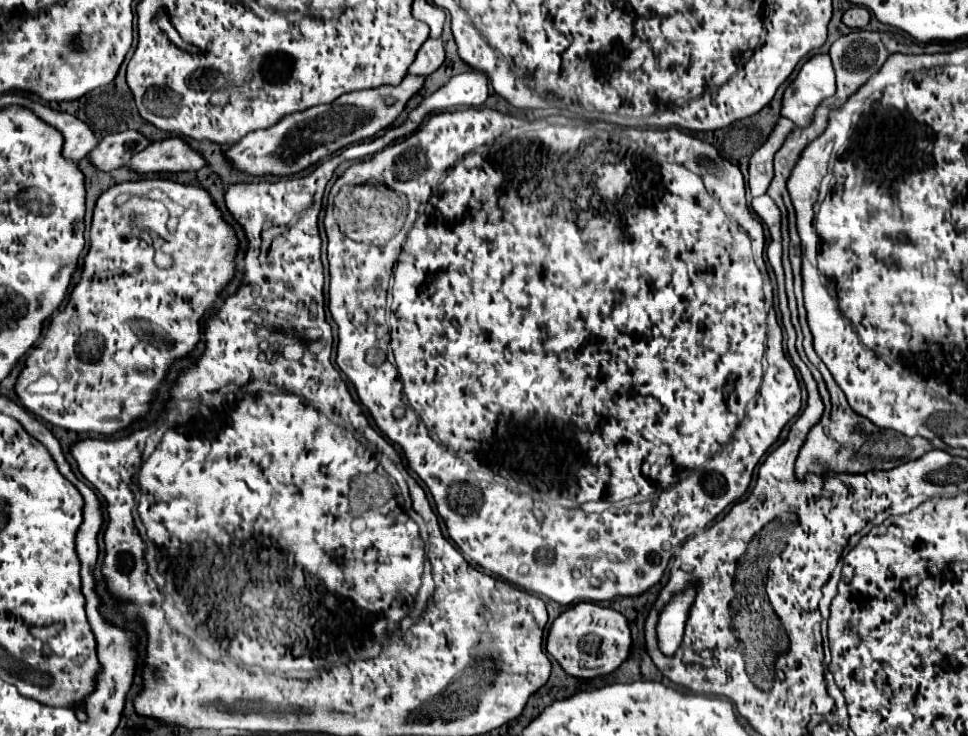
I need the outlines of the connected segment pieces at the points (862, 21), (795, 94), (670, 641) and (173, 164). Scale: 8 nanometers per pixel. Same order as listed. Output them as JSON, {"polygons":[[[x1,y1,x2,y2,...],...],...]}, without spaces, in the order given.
{"polygons":[[[850,7,844,15,842,21,850,27,850,29,864,29,870,23,870,13,864,7]],[[814,55,802,65,796,79,784,91,782,115,804,129,814,121,818,105,834,93,836,77,830,55]],[[690,589,690,593,682,593,682,597,674,597,674,601,670,601,666,609,662,609,658,623,658,641,664,655,674,655,680,649,686,613,690,611,692,601,694,589]],[[168,137,162,141,154,141,142,153,138,153,130,167,138,173,160,173,160,171,198,171,206,167,208,161,202,153,194,151,184,139]]]}

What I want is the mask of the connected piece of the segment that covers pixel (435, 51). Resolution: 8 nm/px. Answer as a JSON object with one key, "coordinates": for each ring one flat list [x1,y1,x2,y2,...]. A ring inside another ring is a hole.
{"coordinates":[[428,39,418,51,418,57,410,65,410,75,430,75,444,63,444,43,442,39]]}

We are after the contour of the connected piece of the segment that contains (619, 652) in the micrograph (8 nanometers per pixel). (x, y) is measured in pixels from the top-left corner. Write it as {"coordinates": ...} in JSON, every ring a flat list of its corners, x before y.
{"coordinates":[[580,601,568,611,564,611,550,627,546,649,562,665,562,669,580,679,592,679,598,675,608,675,618,669,630,655,632,635,628,619,610,607,600,607,590,601]]}

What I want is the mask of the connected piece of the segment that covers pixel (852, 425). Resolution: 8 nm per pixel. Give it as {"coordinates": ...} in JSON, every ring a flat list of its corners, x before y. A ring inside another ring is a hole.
{"coordinates":[[828,367,820,369,828,391,832,395,832,425,828,429,828,433,820,433,820,435,810,435,804,443,804,447,800,449,800,457,796,461,798,465,798,477,804,477,806,473,818,473,824,475,826,471,848,471,848,473,866,473,872,469,892,469,896,465,902,465,906,461,918,459,924,453,928,453,930,449,934,449,934,445,924,439,924,437,906,437,902,433,894,433,888,429,882,429,878,425,874,425,870,419,854,413,842,393,842,389,838,387,838,383,834,381,834,377,830,375]]}

